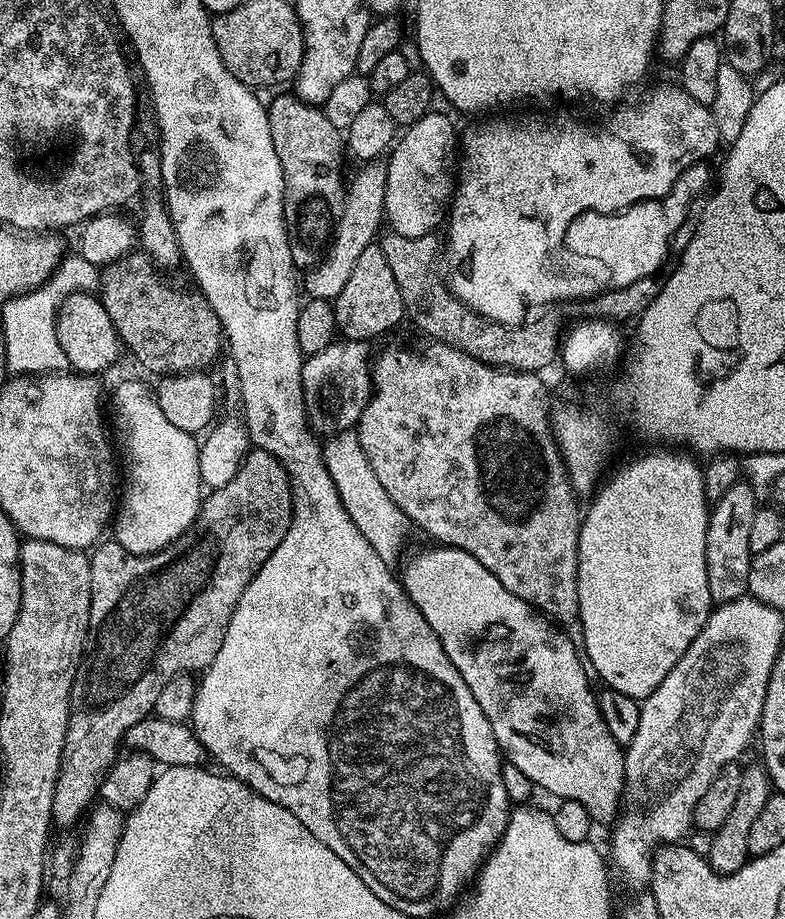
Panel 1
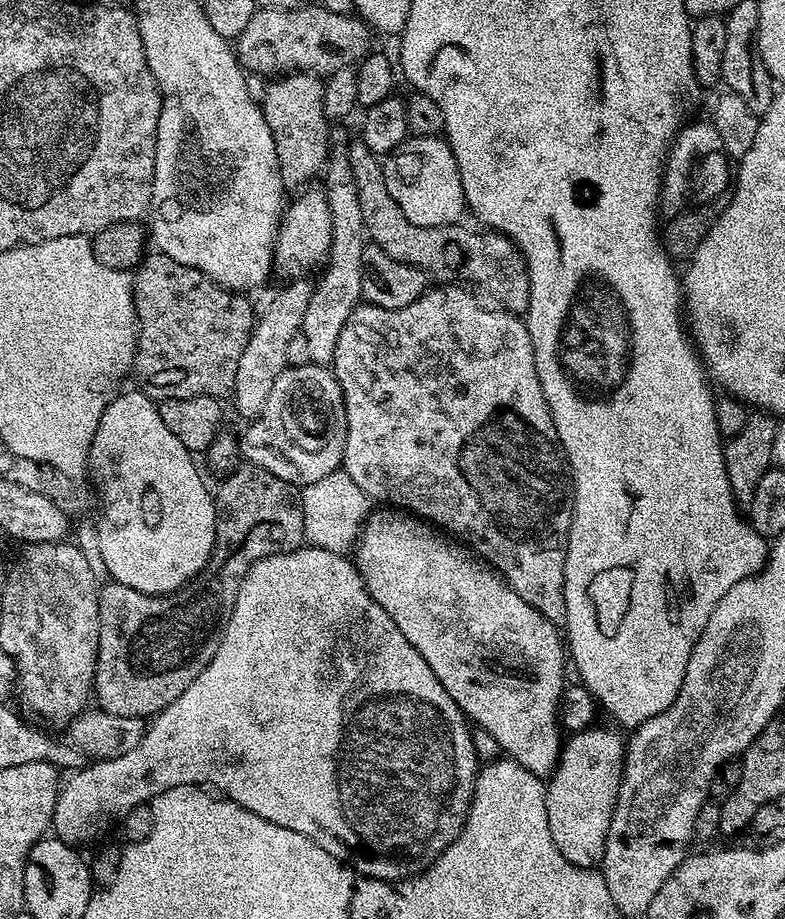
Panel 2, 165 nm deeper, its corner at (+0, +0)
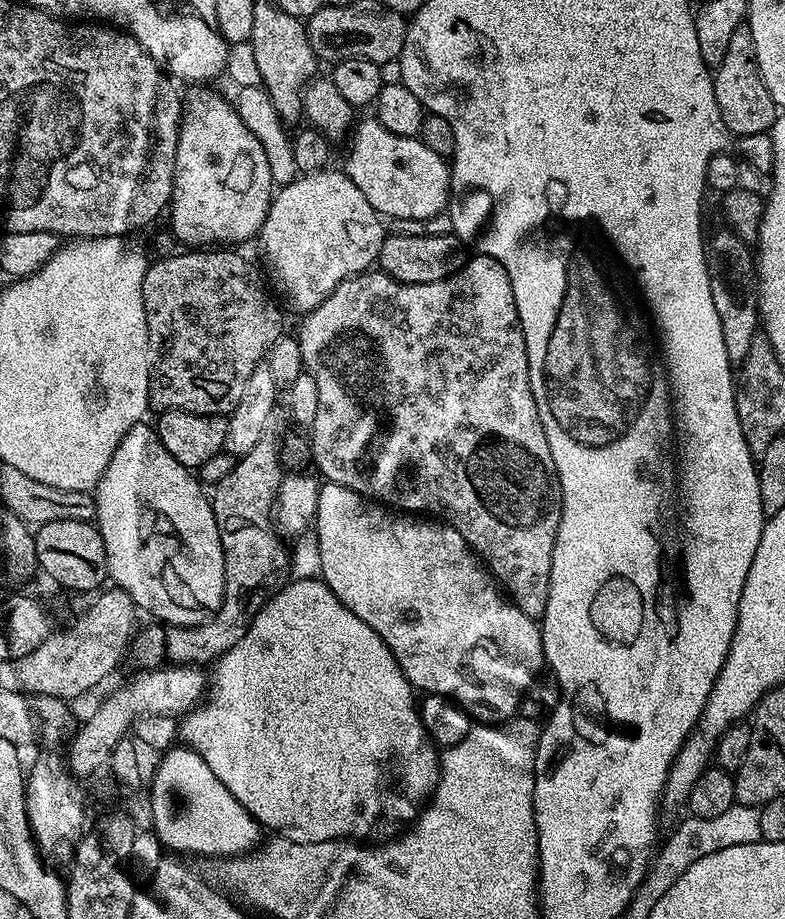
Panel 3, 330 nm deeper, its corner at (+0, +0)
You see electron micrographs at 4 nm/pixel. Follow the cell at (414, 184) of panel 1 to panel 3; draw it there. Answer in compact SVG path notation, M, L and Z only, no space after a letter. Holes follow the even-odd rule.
M370 116L364 122L359 121L355 125L351 140L344 171L364 193L377 214L387 219L390 217L398 220L428 220L439 213L441 215L447 209L451 197L451 167L445 157L430 150L417 137L390 134L379 120Z

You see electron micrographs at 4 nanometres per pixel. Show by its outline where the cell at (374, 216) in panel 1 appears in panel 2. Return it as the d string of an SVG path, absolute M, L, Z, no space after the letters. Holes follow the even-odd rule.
M300 278L286 283L288 285L265 306L264 313L261 311L256 323L252 325L246 350L242 350L242 358L238 361L238 378L234 382L230 397L231 403L236 403L236 412L244 422L251 422L262 410L278 374L282 374L282 370L289 367L286 350L290 347L290 338L301 335L306 306L310 303L313 289L313 285L306 281L308 280Z

